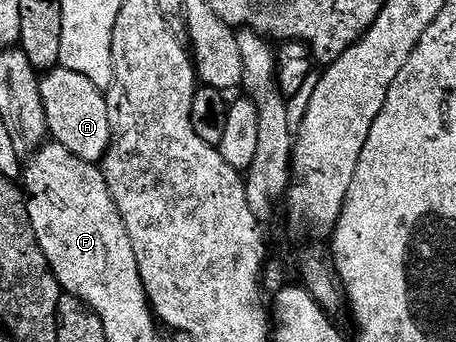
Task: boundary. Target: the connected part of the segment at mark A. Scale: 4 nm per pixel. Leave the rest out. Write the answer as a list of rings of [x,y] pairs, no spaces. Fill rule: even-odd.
[[[57,65],[43,76],[40,92],[48,118],[60,130],[59,142],[88,163],[99,164],[114,142],[112,111],[105,92],[90,77],[72,71],[67,65]]]

